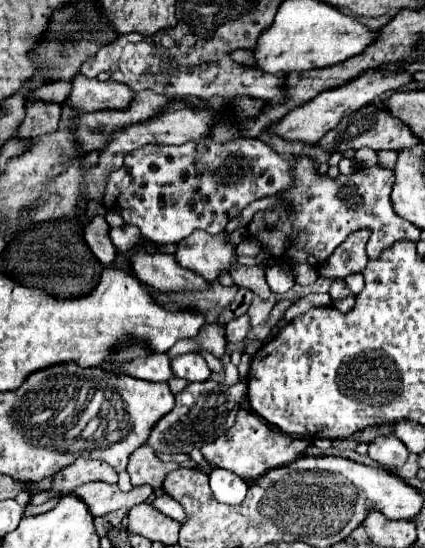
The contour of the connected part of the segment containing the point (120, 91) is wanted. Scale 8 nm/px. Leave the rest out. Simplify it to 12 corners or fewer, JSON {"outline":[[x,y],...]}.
{"outline":[[78,74],[66,100],[84,112],[122,110],[134,92]]}

